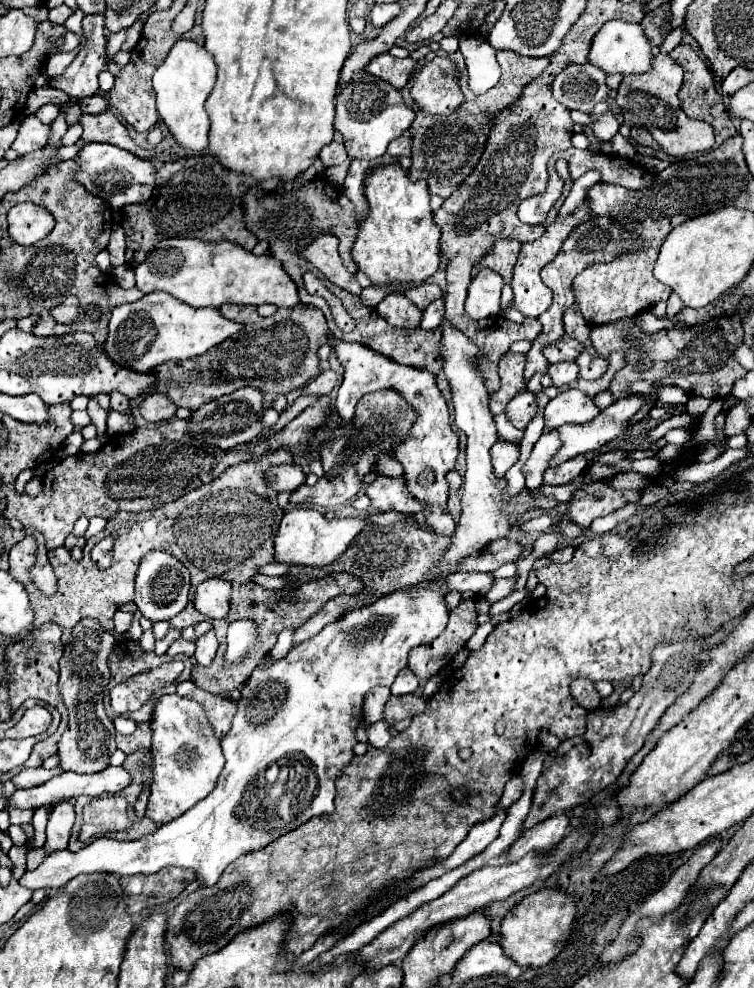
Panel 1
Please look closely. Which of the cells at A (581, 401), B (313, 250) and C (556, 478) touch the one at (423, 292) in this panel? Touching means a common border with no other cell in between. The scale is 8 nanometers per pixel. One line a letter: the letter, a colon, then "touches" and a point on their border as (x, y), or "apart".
A: apart
B: apart
C: apart

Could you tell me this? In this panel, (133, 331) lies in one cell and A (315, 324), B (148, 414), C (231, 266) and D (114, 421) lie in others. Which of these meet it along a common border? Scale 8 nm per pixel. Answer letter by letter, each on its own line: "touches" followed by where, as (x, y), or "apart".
A: touches (210, 347)
B: apart
C: touches (181, 300)
D: apart

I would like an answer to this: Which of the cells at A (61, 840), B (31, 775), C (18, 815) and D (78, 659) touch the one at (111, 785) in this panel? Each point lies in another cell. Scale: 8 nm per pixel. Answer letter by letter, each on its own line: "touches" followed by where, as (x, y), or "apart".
A: touches (62, 800)
B: touches (40, 783)
C: touches (21, 808)
D: touches (86, 774)

